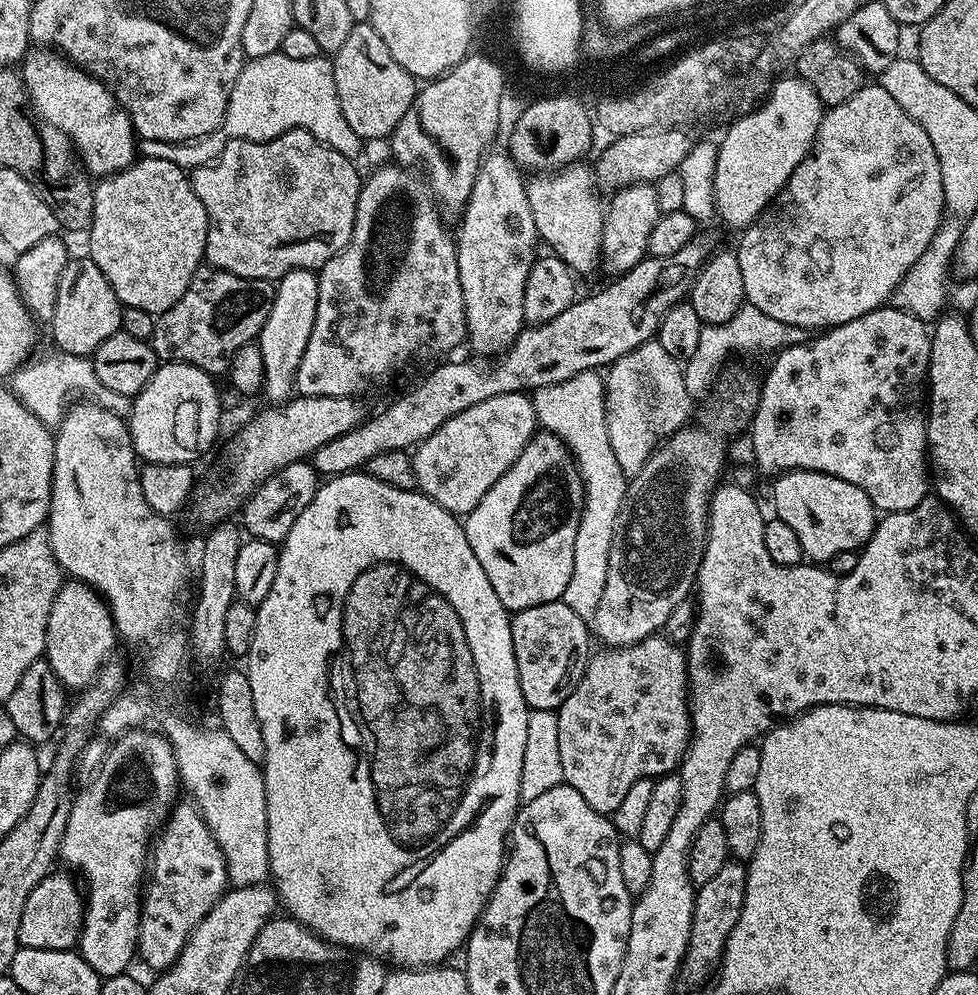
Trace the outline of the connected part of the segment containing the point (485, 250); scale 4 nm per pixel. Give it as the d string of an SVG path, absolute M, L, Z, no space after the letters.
M489 151L480 162L480 169L474 178L468 203L462 209L460 233L455 233L456 257L458 258L458 278L462 282L464 299L464 326L467 347L472 347L477 357L495 358L507 352L509 346L523 332L526 325L522 314L522 298L526 294L526 274L530 274L532 264L538 258L536 244L538 237L534 226L534 214L530 214L530 202L525 177L521 169L512 161L507 151Z

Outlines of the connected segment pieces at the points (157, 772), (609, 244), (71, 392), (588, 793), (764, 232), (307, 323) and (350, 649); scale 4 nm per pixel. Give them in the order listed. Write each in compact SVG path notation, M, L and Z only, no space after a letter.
M137 730L128 732L125 736L117 736L111 741L110 747L104 760L96 769L92 780L84 789L79 789L78 795L72 801L72 809L70 810L70 818L66 822L66 834L62 834L62 842L60 843L59 859L65 860L69 864L69 869L77 868L82 875L88 879L88 888L86 884L86 895L84 896L84 921L80 924L80 938L78 941L78 951L86 962L86 966L90 966L90 970L97 972L101 978L109 976L122 976L129 971L128 968L138 956L136 943L138 942L138 930L140 929L140 902L142 899L142 877L146 872L146 865L150 859L150 841L153 839L154 833L168 819L174 805L177 803L176 788L178 789L178 773L176 770L176 759L172 753L172 744L169 742L167 735L153 734L147 730Z
M655 183L628 184L624 188L615 189L611 193L612 201L607 201L602 226L603 271L619 274L629 272L639 260L648 256L650 230L654 230L654 222L658 222L661 210L658 206L658 194Z
M74 354L55 355L44 356L41 360L29 359L27 364L22 365L10 377L10 391L20 399L22 406L26 406L26 410L30 410L30 414L34 414L34 418L49 426L59 425L64 419L64 413L80 397L87 398L91 403L102 406L121 418L127 417L132 411L132 400L129 397L118 394L115 390L106 390L106 386L98 382L98 374L94 374L91 359Z
M657 634L648 636L644 640L639 640L636 644L631 644L625 648L605 647L604 652L600 652L591 657L588 662L588 669L582 674L578 686L562 702L560 707L555 709L558 718L558 754L562 757L562 774L564 783L570 785L582 798L586 798L586 803L594 810L611 814L618 810L622 798L626 798L626 790L634 786L636 780L647 780L649 778L659 778L679 769L680 763L684 761L684 755L688 752L688 741L692 738L692 717L690 715L690 685L688 683L688 658L685 649L679 644L672 643L667 636Z
M868 82L846 102L828 108L824 118L818 126L816 140L812 143L812 150L801 164L796 167L794 174L784 184L784 189L777 194L775 200L764 209L764 213L757 218L749 228L739 233L740 245L734 248L738 258L738 266L742 270L742 286L744 299L752 304L762 314L770 314L770 318L778 318L789 329L816 328L812 330L827 330L837 328L840 324L854 322L854 318L862 318L876 308L883 308L889 303L892 292L900 285L900 280L922 258L926 246L934 238L945 219L944 191L942 190L942 170L938 166L938 154L934 154L934 142L930 142L930 134L880 88L879 83Z
M304 268L287 272L277 281L275 300L256 342L262 350L264 363L262 392L272 399L269 401L283 402L293 395L298 362L305 352L310 330L314 330L319 281L319 275L315 271Z
M357 470L341 476L325 479L319 485L306 510L298 514L298 522L290 526L290 534L278 548L278 570L274 574L274 586L270 586L270 594L256 608L256 625L254 626L254 642L250 642L250 650L246 657L246 671L250 690L254 693L254 714L258 714L258 726L262 726L262 742L265 746L264 785L266 786L266 830L268 831L268 871L271 879L276 879L274 891L282 905L283 911L299 924L305 924L315 932L321 940L333 946L351 948L354 952L364 952L389 965L401 968L430 968L440 966L447 961L450 954L461 951L468 943L472 927L488 905L492 891L496 889L504 871L506 859L506 841L510 836L512 821L522 803L520 799L520 775L522 774L522 754L526 750L526 718L529 706L522 698L522 686L518 686L518 666L514 662L514 642L512 641L512 621L508 609L498 602L498 594L494 594L494 586L490 586L490 578L486 578L486 570L478 563L474 550L470 550L470 542L466 542L464 525L451 512L447 512L438 502L424 495L419 490L398 490L394 486L386 486L386 482L378 482L378 478L369 476L367 471Z

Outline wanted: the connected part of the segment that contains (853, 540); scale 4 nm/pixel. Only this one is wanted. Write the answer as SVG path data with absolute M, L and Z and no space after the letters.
M781 472L772 484L772 504L776 507L775 519L786 522L786 526L798 534L798 542L802 542L805 557L812 562L826 562L834 558L834 554L855 552L863 549L872 536L878 523L878 509L870 502L870 498L858 486L850 482L842 482L842 478L834 478L821 472Z

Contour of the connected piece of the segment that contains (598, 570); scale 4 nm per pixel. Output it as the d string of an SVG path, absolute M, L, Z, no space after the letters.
M599 371L579 372L566 382L542 386L531 393L537 425L545 432L552 432L568 447L584 486L584 508L580 511L578 535L574 538L574 571L563 594L563 601L578 618L590 622L598 614L598 602L602 602L602 589L606 586L606 566L610 566L610 542L614 542L614 522L618 522L618 510L622 510L624 491L629 477L622 474L614 450L610 450L610 434L606 434L606 406L604 405L605 377Z

